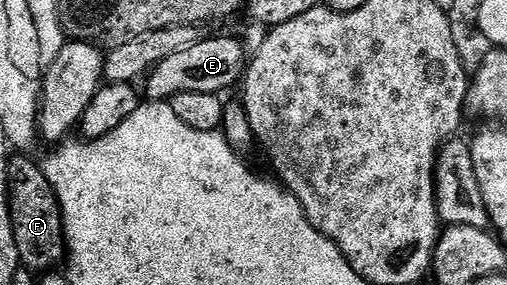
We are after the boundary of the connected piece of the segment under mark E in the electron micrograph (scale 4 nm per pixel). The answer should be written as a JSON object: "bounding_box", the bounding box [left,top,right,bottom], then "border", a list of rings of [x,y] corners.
{"bounding_box":[144,36,248,102],"border":[[[230,36],[202,38],[187,50],[172,54],[157,64],[147,77],[148,86],[144,88],[147,97],[154,102],[164,102],[178,93],[223,93],[222,90],[241,81],[247,65],[248,52],[241,39]]]}

